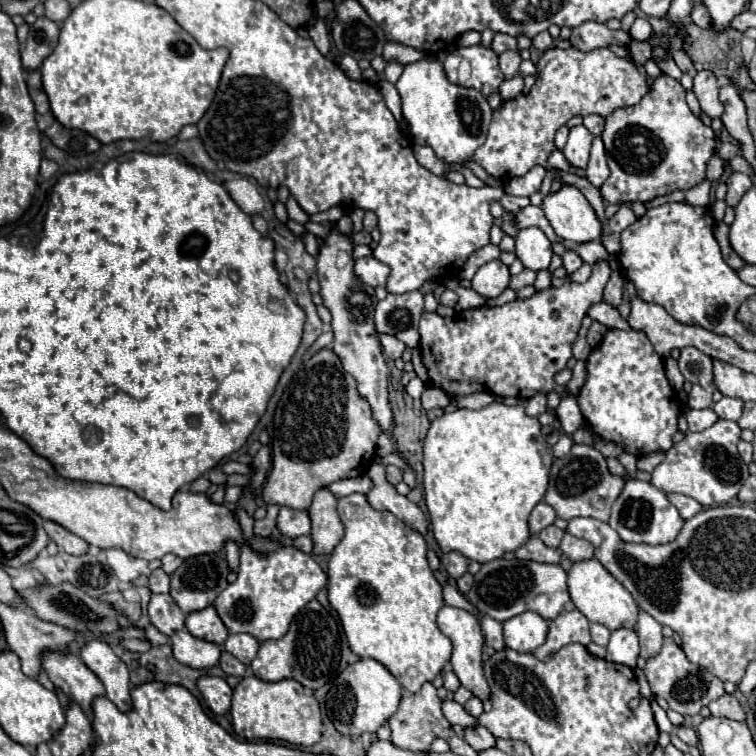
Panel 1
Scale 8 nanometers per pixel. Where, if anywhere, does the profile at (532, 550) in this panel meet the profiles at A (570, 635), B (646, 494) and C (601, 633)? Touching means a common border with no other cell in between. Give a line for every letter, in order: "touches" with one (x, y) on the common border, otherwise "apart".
A: apart
B: apart
C: apart

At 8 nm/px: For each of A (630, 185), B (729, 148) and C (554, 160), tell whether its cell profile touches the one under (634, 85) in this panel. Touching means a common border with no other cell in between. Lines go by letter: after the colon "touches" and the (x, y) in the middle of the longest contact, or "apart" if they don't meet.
A: touches (628, 105)
B: apart
C: touches (548, 156)

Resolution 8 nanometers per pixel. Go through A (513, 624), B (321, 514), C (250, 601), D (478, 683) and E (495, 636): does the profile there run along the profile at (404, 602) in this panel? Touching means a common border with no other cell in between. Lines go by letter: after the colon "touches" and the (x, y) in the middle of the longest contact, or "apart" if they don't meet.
A: apart
B: touches (342, 525)
C: touches (327, 579)
D: touches (444, 633)
E: apart

